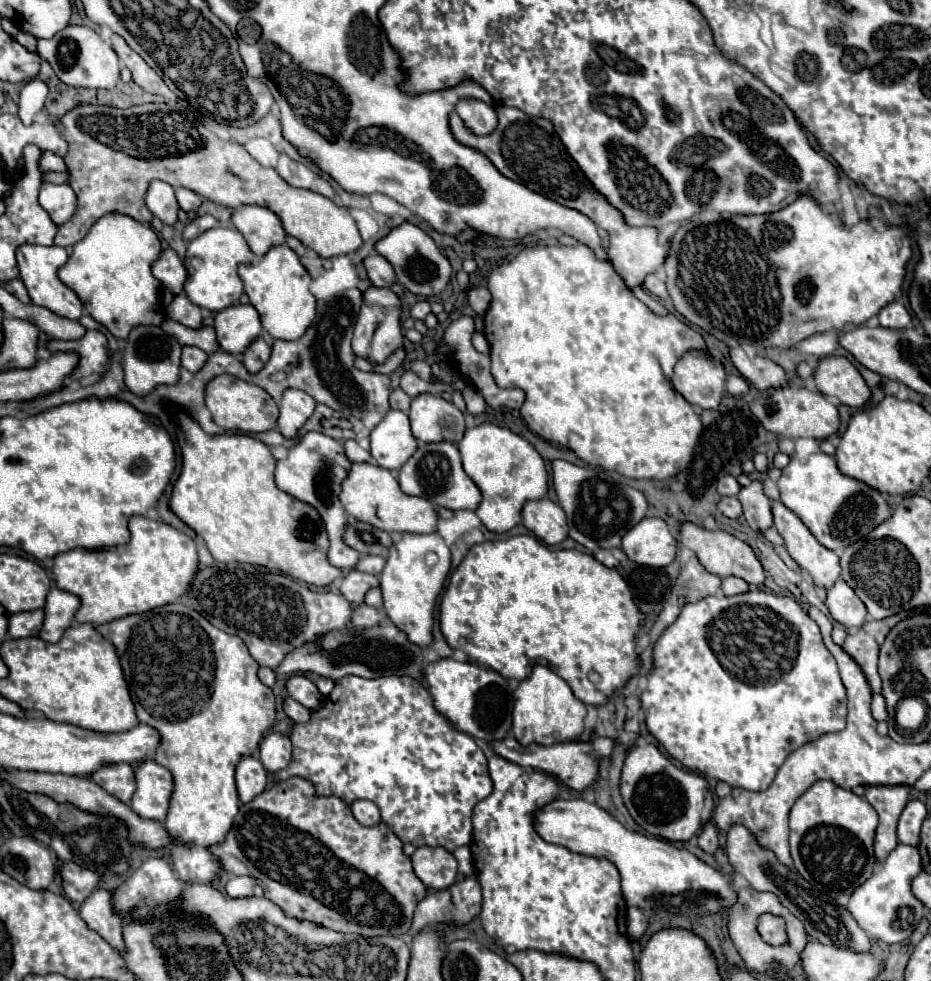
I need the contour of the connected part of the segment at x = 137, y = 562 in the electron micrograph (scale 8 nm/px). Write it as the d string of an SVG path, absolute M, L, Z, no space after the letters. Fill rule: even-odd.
M140 515L128 519L128 529L132 537L126 545L102 551L78 548L54 557L52 573L56 587L80 597L80 609L76 611L78 623L110 623L114 619L176 603L186 593L198 567L198 553L192 537L162 521Z

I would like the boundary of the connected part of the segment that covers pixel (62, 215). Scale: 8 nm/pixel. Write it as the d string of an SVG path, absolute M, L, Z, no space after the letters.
M42 183L38 195L40 207L50 215L56 225L66 223L76 211L76 193L70 185L54 185Z

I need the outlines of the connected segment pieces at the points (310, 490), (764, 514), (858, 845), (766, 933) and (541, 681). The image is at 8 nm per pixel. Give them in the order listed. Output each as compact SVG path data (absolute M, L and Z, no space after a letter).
M310 431L306 435L300 437L300 441L288 449L288 457L276 461L276 471L274 471L274 479L276 485L290 493L292 497L312 505L320 517L324 519L328 537L330 537L330 551L328 551L328 561L338 567L340 571L352 571L360 559L360 553L350 549L348 545L344 545L342 541L342 533L346 529L346 517L344 517L344 507L338 499L340 493L340 483L346 479L350 469L350 461L344 455L344 447L338 439L332 439L324 433L316 433Z
M752 481L748 487L742 487L738 499L744 507L744 517L754 531L766 531L772 527L770 499L764 495L760 481Z
M816 781L798 797L790 811L790 851L796 871L818 891L850 895L876 867L876 827L878 813L864 797L832 781Z
M762 915L758 923L758 931L770 945L782 945L786 943L786 931L784 931L784 919L774 915Z
M536 665L532 675L520 681L512 699L514 699L512 735L522 745L530 745L530 743L556 745L578 739L580 733L584 731L586 705L572 693L570 685L562 677L558 677L552 669L544 665Z

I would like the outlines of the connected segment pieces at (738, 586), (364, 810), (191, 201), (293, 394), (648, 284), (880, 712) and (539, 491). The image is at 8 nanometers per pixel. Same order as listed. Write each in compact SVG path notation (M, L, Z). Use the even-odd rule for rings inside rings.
M724 577L722 579L722 591L724 595L740 595L740 593L746 593L750 587L744 579L740 577Z
M366 799L356 801L356 803L352 803L350 809L352 809L354 817L356 817L364 827L372 827L372 825L378 825L378 823L380 823L380 811L378 811L378 807L376 807L372 801L366 801Z
M184 187L176 189L176 199L178 199L180 209L184 209L184 211L196 211L200 207L200 203L202 203L200 195L196 195L194 191L184 189Z
M286 389L282 393L282 399L278 403L278 429L284 437L292 439L296 437L298 429L308 421L308 417L314 413L316 401L300 389Z
M648 275L648 277L644 279L644 287L646 287L652 295L656 295L656 297L660 297L660 299L668 299L666 283L664 283L658 275Z
M874 695L874 703L872 703L872 715L876 721L884 721L888 717L888 711L886 711L886 703L884 703L884 697L882 695Z
M492 423L466 429L462 441L458 443L458 451L462 455L464 471L468 471L468 477L482 491L482 503L476 509L476 515L486 529L494 533L510 531L516 523L520 523L520 511L526 501L546 497L548 473L544 459L526 439L510 429Z

